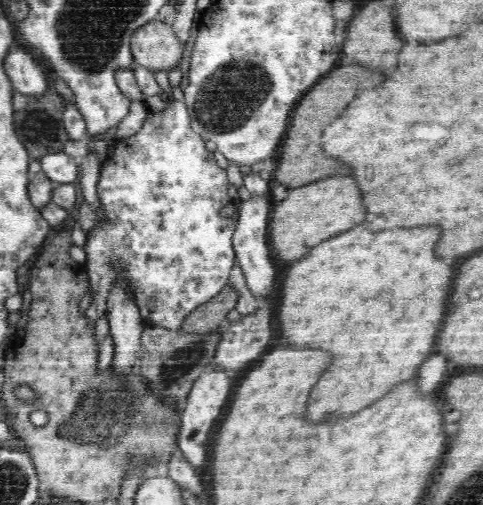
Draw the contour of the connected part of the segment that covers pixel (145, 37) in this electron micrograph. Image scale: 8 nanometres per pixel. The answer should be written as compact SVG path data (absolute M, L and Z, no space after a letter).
M155 19L146 26L139 27L130 39L131 51L133 52L135 65L141 65L151 71L171 71L179 66L183 57L185 44L176 36L172 26Z

